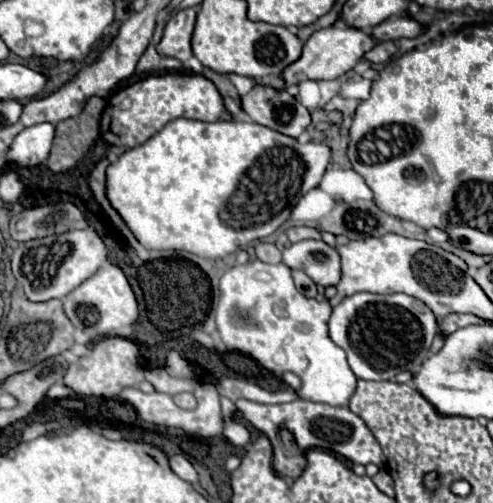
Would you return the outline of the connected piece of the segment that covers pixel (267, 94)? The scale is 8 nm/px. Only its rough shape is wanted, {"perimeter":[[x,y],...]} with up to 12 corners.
{"perimeter":[[254,86],[242,110],[266,128],[298,138],[310,112],[286,90]]}

